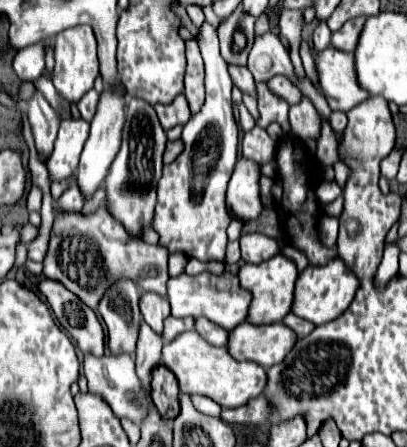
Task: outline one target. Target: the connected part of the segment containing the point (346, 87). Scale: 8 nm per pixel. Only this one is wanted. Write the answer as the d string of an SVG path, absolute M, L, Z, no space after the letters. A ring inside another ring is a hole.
M327 48L321 54L315 54L319 84L329 102L331 110L347 112L353 106L361 104L369 94L357 86L357 70L353 70L353 52L343 52L337 48Z

